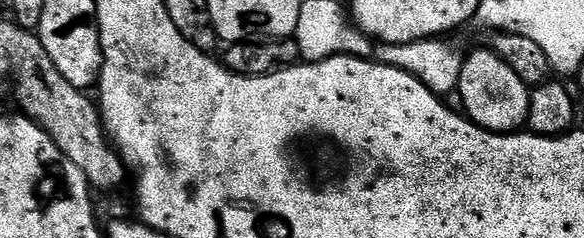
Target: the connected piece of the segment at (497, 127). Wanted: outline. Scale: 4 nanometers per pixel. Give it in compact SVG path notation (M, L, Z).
M486 48L464 58L456 94L457 97L462 97L461 109L471 122L475 122L477 126L483 126L493 134L508 134L527 125L530 116L530 91L531 87L526 86L524 80L520 80L520 76L516 76L512 68L508 68L508 64L504 64L500 55L495 54L493 49Z

